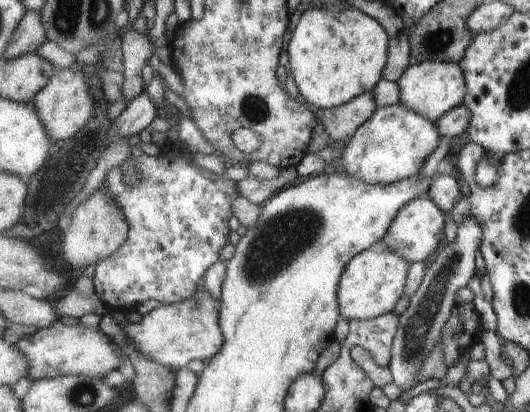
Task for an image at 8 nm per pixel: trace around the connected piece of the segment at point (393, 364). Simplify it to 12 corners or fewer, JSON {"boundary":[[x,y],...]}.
{"boundary":[[472,216],[441,244],[398,318],[388,370],[413,388],[454,294],[474,276]]}

